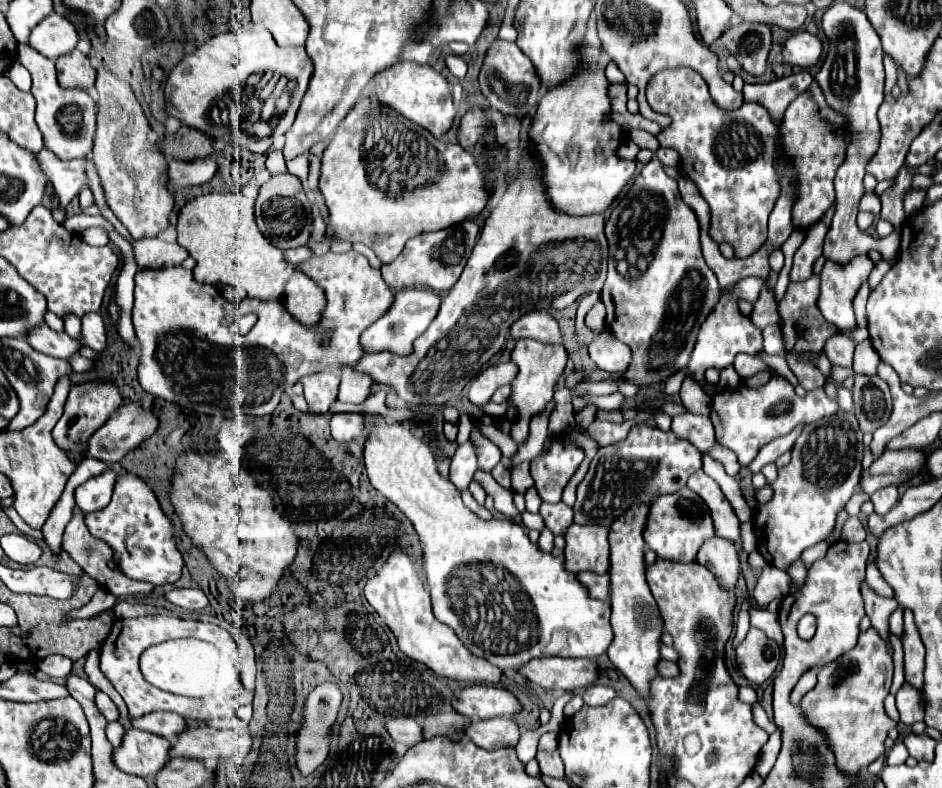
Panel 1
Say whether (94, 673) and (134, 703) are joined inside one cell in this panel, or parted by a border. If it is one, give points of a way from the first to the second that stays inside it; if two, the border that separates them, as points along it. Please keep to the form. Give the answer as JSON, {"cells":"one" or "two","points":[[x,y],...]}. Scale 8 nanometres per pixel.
{"cells":"two","points":[[99,649],[101,654],[100,670],[102,670],[104,676],[110,680],[112,686],[124,699],[129,718]]}

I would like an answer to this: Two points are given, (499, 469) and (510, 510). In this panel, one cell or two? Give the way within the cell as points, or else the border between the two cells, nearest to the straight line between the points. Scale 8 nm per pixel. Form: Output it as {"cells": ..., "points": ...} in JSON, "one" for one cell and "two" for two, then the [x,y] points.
{"cells":"two","points":[[490,473],[502,487],[506,488],[507,490],[510,490],[510,492],[513,492]]}

